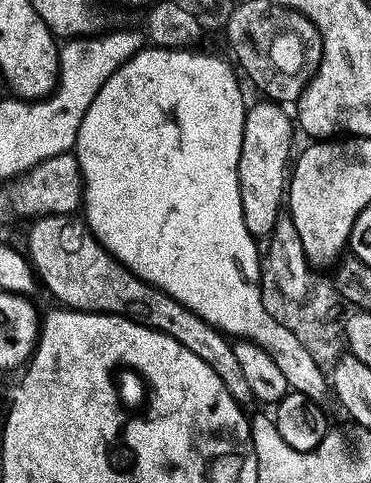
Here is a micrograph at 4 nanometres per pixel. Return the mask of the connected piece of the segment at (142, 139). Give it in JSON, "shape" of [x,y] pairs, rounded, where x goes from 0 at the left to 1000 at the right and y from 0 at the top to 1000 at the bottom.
{"shape":[[[391,97],[358,114],[337,135],[318,139],[318,147],[307,147],[307,155],[296,155],[296,164],[286,164],[286,172],[275,172],[264,197],[253,197],[253,213],[243,213],[232,238],[221,244],[221,263],[210,263],[210,288],[199,302],[199,315],[216,340],[216,356],[226,360],[224,455],[240,478],[264,495],[270,509],[299,532],[313,532],[372,578],[404,586],[439,613],[466,615],[523,652],[534,652],[547,665],[566,669],[585,685],[617,700],[679,706],[695,718],[706,718],[706,727],[717,727],[717,735],[728,735],[728,743],[739,743],[739,752],[749,752],[760,776],[771,776],[771,793],[784,812],[825,818],[854,834],[871,832],[871,822],[887,820],[889,814],[887,783],[836,739],[836,729],[825,727],[811,710],[803,710],[801,696],[787,694],[760,669],[733,660],[709,636],[706,602],[701,600],[706,524],[701,516],[690,518],[693,493],[679,491],[674,478],[663,478],[663,462],[652,455],[652,404],[642,395],[642,321],[652,321],[652,271],[663,232],[663,207],[658,209],[658,193],[647,186],[650,161],[642,157],[639,145],[623,133],[615,137],[598,120],[580,118],[571,110],[528,108],[539,106],[526,99]]]}

